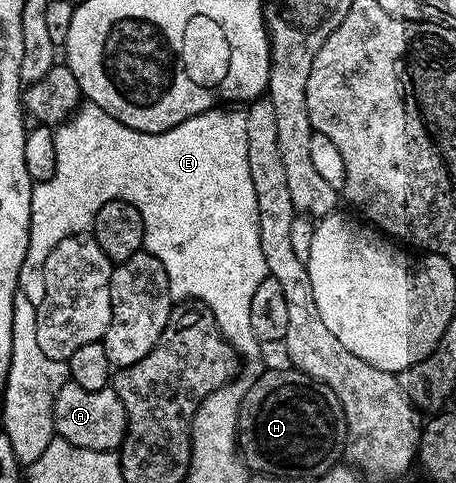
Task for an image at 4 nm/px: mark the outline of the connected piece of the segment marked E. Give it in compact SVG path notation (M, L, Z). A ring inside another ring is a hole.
M83 104L80 105L79 109L75 111L74 114L71 115L70 118L67 119L66 122L58 123L54 127L55 130L55 143L53 143L53 149L55 151L55 171L53 172L53 176L48 182L37 182L34 183L31 187L31 223L29 224L29 248L25 252L25 260L21 264L21 272L19 273L19 285L17 287L18 293L25 295L28 300L33 303L36 307L41 304L41 300L45 300L45 284L43 283L43 265L45 264L45 260L49 256L49 252L53 252L53 248L57 248L57 244L61 240L65 240L66 238L73 238L76 236L83 236L88 233L92 229L95 217L97 216L97 212L101 209L101 207L107 203L112 202L113 200L121 199L123 202L128 202L129 204L133 204L133 208L137 208L137 212L141 212L141 220L143 221L143 250L146 253L152 254L153 256L157 256L157 260L161 260L161 268L165 268L165 276L169 276L169 292L171 293L172 299L175 300L194 300L196 303L202 304L204 306L208 306L211 310L211 314L215 318L215 322L219 326L219 331L223 333L225 336L225 340L229 345L233 347L236 354L239 355L240 359L247 360L247 358L255 358L259 354L259 349L261 349L261 343L259 341L259 337L257 336L257 332L253 332L253 324L249 320L249 304L253 304L253 292L257 292L257 288L261 284L261 280L265 280L269 277L267 273L267 265L265 264L265 255L261 253L261 232L259 231L259 213L257 212L257 192L253 192L253 176L249 176L249 156L247 155L247 133L245 132L245 124L247 123L247 115L244 113L242 109L239 108L212 108L206 110L203 114L198 114L197 116L193 116L189 120L185 120L181 124L177 124L173 128L169 128L165 132L161 132L160 134L146 134L145 132L141 132L140 130L134 130L133 128L129 128L125 124L121 124L118 122L109 112L105 112L101 107L96 106L94 104Z

